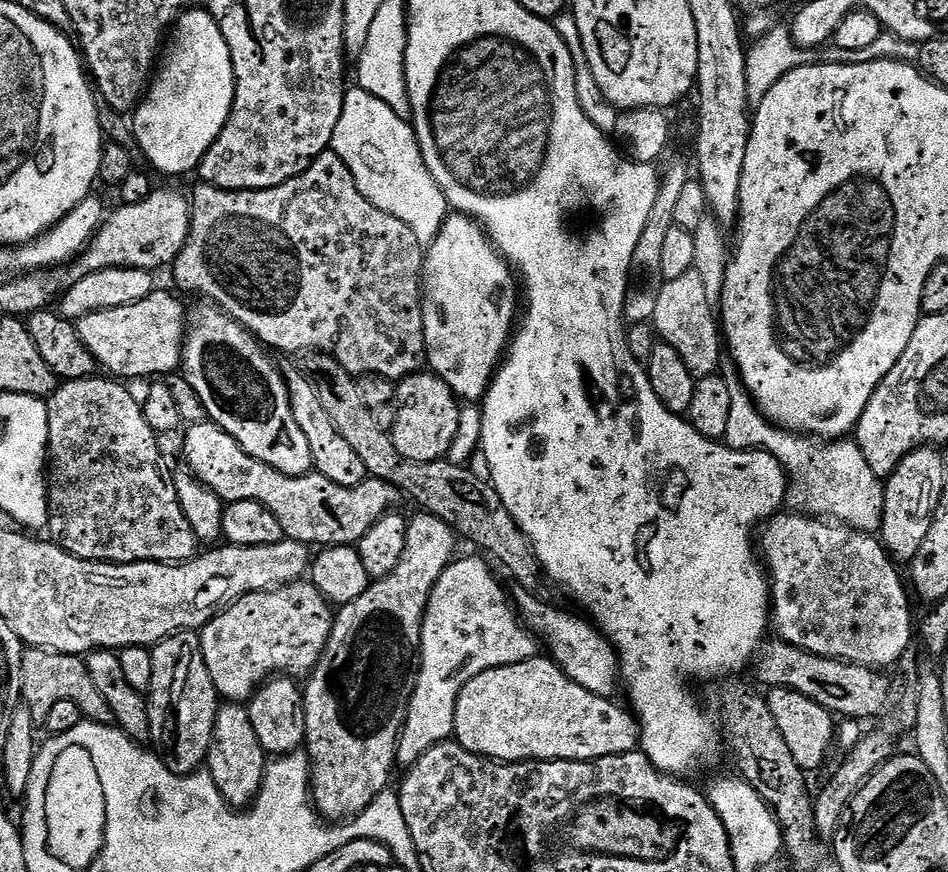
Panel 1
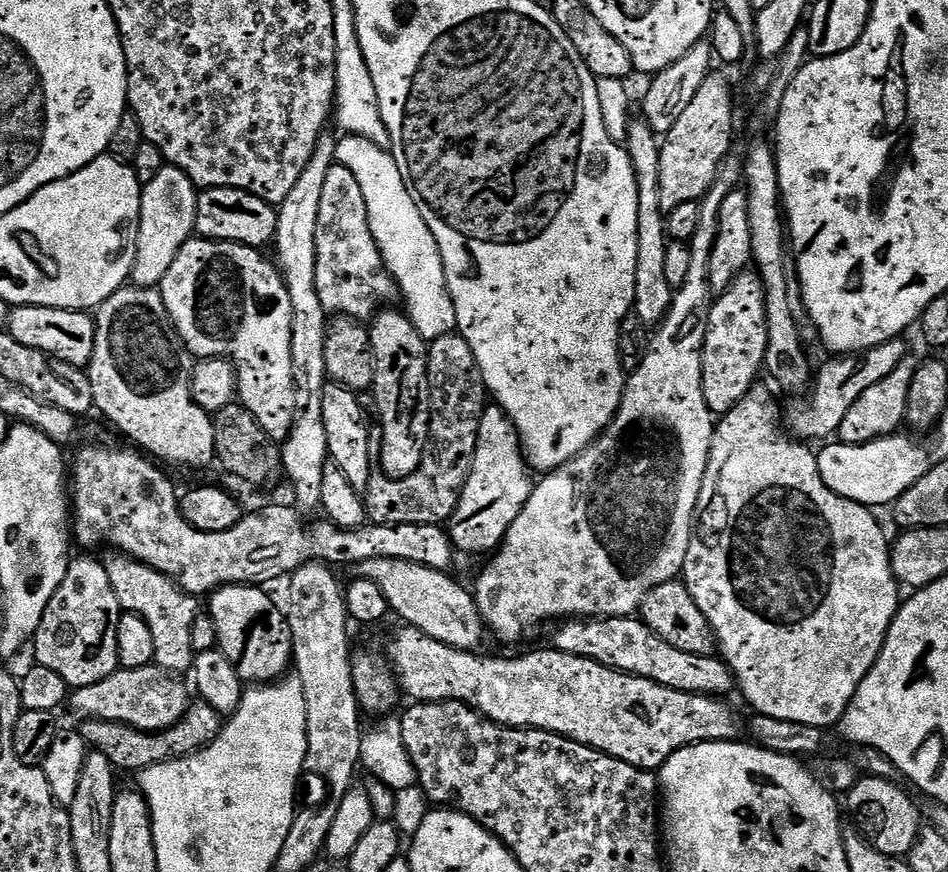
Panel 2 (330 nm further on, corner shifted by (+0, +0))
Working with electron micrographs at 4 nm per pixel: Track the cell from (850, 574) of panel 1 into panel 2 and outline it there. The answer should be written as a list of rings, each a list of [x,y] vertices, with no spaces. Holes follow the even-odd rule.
[[[753,384],[752,389],[731,410],[715,421],[706,474],[702,478],[702,490],[698,494],[690,546],[686,550],[682,584],[712,627],[719,655],[732,672],[738,692],[740,688],[741,694],[748,699],[749,706],[753,708],[751,711],[761,716],[782,718],[786,722],[798,722],[802,726],[828,730],[831,724],[839,725],[843,721],[858,686],[874,666],[896,617],[896,611],[900,609],[902,588],[892,575],[890,540],[884,537],[884,532],[872,513],[875,511],[867,504],[842,498],[828,489],[818,474],[816,452],[808,449],[811,447],[807,443],[797,442],[782,431],[782,420],[781,417],[780,420],[776,417],[776,404],[772,401],[773,393],[767,387],[764,389],[762,384]]]

